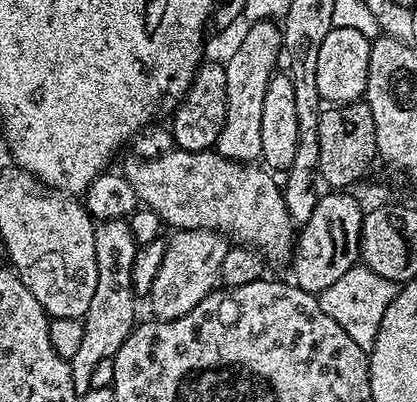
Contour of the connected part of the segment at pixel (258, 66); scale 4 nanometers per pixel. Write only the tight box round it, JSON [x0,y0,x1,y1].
[215,19,282,163]

